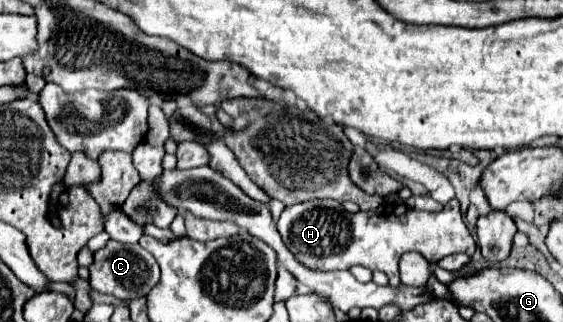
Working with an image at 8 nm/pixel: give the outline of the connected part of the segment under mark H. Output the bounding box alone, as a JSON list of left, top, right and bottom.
[276,199,476,287]

